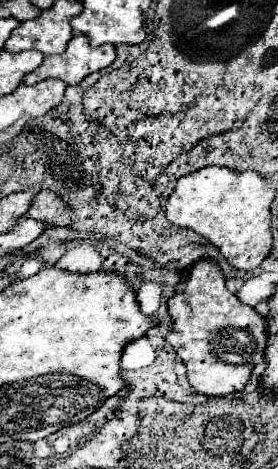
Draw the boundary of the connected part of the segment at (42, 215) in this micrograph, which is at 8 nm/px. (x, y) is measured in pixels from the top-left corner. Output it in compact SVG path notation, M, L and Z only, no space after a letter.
M39 191L39 195L35 195L31 203L31 209L27 211L27 215L33 219L61 227L71 223L71 213L73 209L65 205L65 201L61 201L61 197L55 191Z

